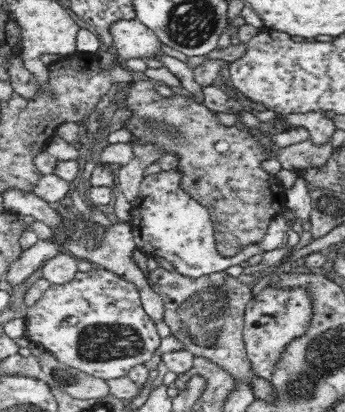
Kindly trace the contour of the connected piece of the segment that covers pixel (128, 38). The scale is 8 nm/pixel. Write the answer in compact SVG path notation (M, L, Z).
M117 18L109 33L113 39L114 54L122 60L142 60L143 58L157 58L161 52L161 41L153 30L147 28L137 18Z

